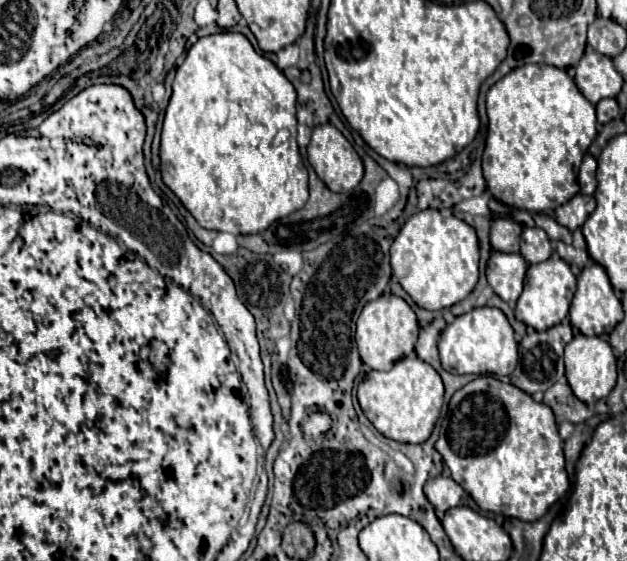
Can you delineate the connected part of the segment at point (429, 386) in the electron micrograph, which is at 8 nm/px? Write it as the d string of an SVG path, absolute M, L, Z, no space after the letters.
M418 357L396 361L390 371L370 371L358 385L358 403L372 425L386 437L400 443L422 443L430 437L440 415L444 385L436 369Z

